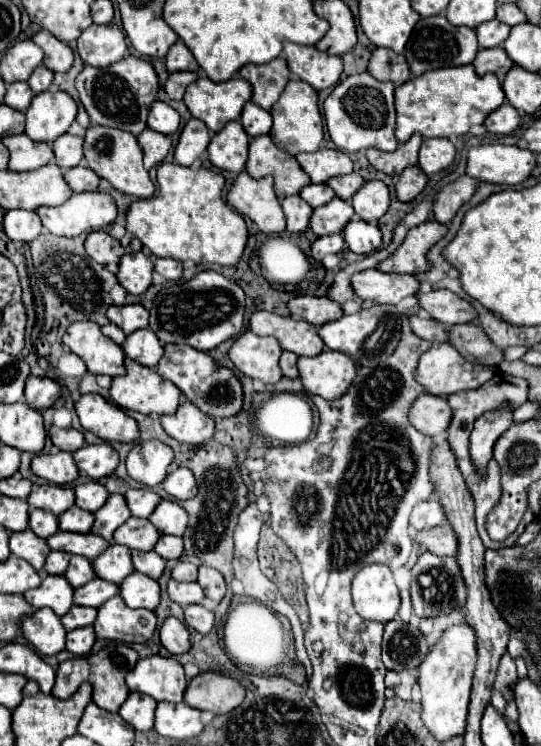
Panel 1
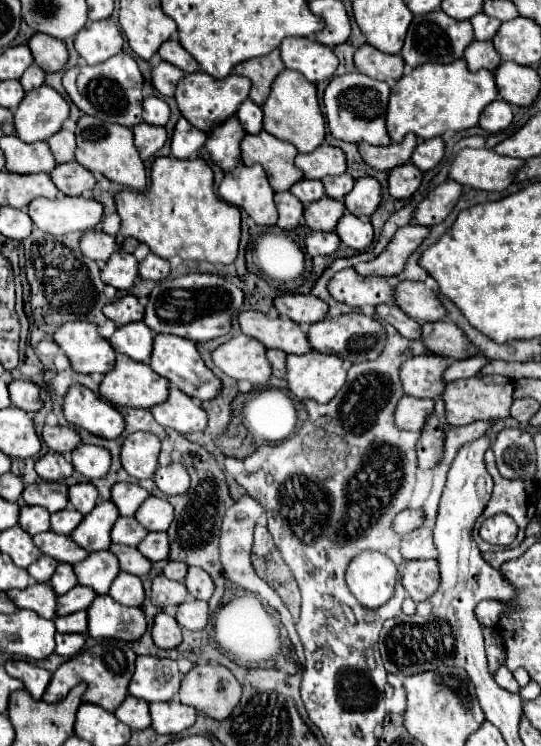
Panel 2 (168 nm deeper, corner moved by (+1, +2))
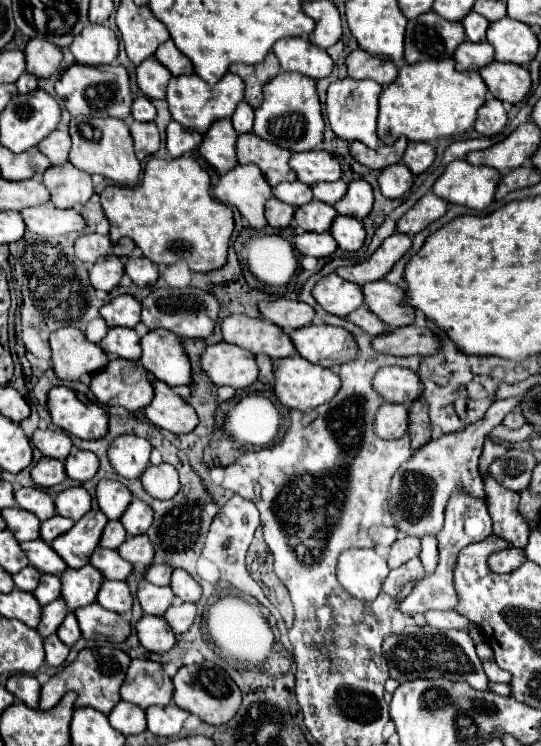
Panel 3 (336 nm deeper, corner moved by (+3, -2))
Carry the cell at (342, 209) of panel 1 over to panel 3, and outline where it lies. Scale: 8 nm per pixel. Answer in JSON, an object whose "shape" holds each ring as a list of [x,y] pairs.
{"shape":[[[311,200],[309,204],[303,204],[295,210],[297,224],[309,232],[325,232],[325,230],[313,230],[313,228],[329,228],[335,216],[337,212],[333,206],[317,200]]]}

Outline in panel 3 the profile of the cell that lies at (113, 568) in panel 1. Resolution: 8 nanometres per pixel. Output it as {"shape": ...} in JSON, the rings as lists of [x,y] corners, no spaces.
{"shape":[[[85,564],[83,568],[67,568],[61,574],[61,596],[69,604],[69,610],[93,604],[97,600],[97,592],[105,582],[103,572],[93,564]]]}

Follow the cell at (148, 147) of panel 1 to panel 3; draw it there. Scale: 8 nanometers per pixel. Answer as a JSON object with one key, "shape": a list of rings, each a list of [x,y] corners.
{"shape":[[[133,122],[129,128],[131,128],[131,136],[133,136],[135,154],[139,160],[145,160],[159,150],[161,138],[159,138],[159,130],[153,122]]]}

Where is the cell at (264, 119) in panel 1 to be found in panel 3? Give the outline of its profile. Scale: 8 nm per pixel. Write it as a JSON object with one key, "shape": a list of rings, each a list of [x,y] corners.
{"shape":[[[243,100],[243,102],[237,106],[237,110],[235,110],[235,114],[231,116],[231,120],[233,120],[233,126],[235,126],[235,130],[237,130],[239,134],[251,132],[251,130],[253,130],[253,122],[255,122],[253,108]]]}

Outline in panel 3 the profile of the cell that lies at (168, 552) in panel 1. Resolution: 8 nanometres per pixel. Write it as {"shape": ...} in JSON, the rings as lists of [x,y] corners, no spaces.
{"shape":[[[141,534],[141,536],[129,536],[129,538],[125,540],[125,544],[121,544],[119,554],[121,554],[125,560],[129,560],[131,564],[141,562],[141,564],[145,564],[145,566],[153,564],[153,558],[155,558],[153,544],[149,542],[149,538],[147,538],[145,534]]]}

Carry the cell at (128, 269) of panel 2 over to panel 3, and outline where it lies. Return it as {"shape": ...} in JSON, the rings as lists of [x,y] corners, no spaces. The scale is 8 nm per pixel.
{"shape":[[[103,256],[101,260],[97,260],[97,264],[89,270],[89,280],[97,290],[105,290],[111,292],[113,288],[119,286],[121,278],[125,274],[125,266],[121,262],[121,258],[117,256]]]}

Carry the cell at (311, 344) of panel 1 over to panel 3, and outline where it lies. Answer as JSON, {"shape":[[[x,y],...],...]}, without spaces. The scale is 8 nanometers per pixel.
{"shape":[[[243,314],[227,316],[221,322],[221,332],[225,342],[237,344],[253,354],[267,354],[273,360],[295,354],[295,346],[289,334],[267,320],[249,318]]]}

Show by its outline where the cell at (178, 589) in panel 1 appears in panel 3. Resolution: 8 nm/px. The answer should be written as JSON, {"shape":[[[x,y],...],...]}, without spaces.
{"shape":[[[147,580],[139,582],[139,592],[137,598],[141,602],[141,608],[145,610],[145,614],[153,614],[153,616],[163,616],[167,612],[167,608],[173,604],[175,594],[169,586],[155,586]]]}

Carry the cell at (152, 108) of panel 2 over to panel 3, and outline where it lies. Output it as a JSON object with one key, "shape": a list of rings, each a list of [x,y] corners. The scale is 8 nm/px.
{"shape":[[[139,96],[133,102],[131,116],[133,116],[133,120],[139,120],[139,122],[153,122],[157,118],[157,108],[151,104],[149,98]]]}

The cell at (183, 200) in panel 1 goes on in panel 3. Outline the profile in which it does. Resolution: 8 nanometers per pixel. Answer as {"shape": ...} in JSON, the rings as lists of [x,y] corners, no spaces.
{"shape":[[[151,158],[145,166],[145,176],[137,186],[107,186],[101,194],[101,206],[111,222],[111,240],[117,244],[123,236],[131,238],[145,258],[155,264],[185,262],[195,272],[211,272],[227,262],[229,240],[235,228],[233,212],[209,194],[209,174],[193,158]]]}

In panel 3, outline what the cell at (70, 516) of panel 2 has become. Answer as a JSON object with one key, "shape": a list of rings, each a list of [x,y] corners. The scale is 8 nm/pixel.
{"shape":[[[55,514],[53,518],[49,518],[49,520],[45,520],[45,522],[41,524],[41,538],[43,538],[45,542],[53,542],[57,536],[69,532],[69,530],[73,528],[73,524],[75,524],[75,522],[73,522],[71,518],[65,518],[65,516]]]}

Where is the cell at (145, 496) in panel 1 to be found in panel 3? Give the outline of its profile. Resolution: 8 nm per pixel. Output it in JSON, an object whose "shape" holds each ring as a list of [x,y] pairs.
{"shape":[[[101,480],[97,484],[97,502],[109,520],[119,520],[131,500],[131,490],[117,480]]]}

